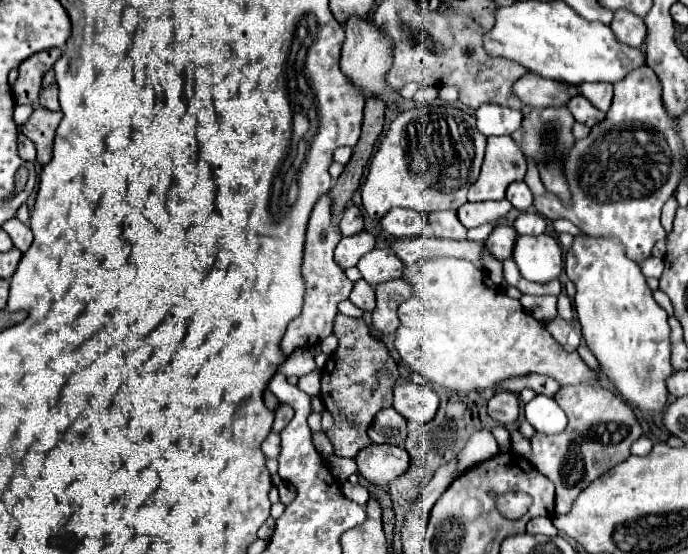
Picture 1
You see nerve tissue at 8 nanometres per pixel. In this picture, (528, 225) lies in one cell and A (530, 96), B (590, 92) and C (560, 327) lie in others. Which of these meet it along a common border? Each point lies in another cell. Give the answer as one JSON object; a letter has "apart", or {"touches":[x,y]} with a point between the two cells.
{"A":"apart","B":"apart","C":"apart"}

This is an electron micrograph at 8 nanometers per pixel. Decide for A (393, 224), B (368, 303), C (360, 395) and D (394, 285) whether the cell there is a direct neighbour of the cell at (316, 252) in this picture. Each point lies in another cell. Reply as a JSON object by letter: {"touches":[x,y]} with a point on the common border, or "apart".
{"A":"apart","B":{"touches":[350,291]},"C":{"touches":[334,323]},"D":"apart"}

